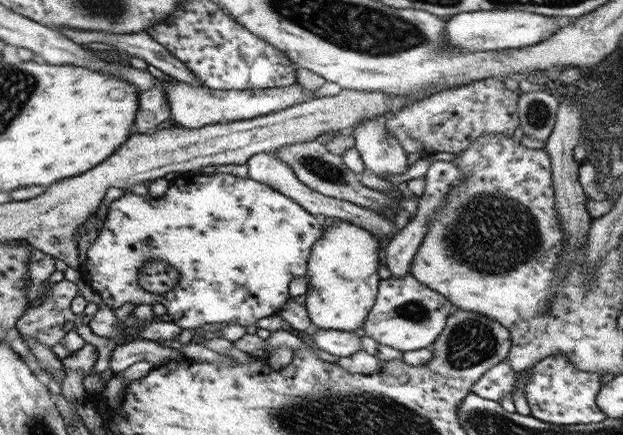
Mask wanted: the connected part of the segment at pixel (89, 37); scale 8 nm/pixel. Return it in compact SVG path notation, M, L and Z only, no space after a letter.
M59 28L60 32L78 44L101 42L115 46L115 50L127 52L130 57L137 56L162 70L166 76L176 81L183 81L194 87L202 87L194 73L162 44L156 42L146 31L130 34L112 34L111 32L94 32L93 30L78 30L77 28Z

